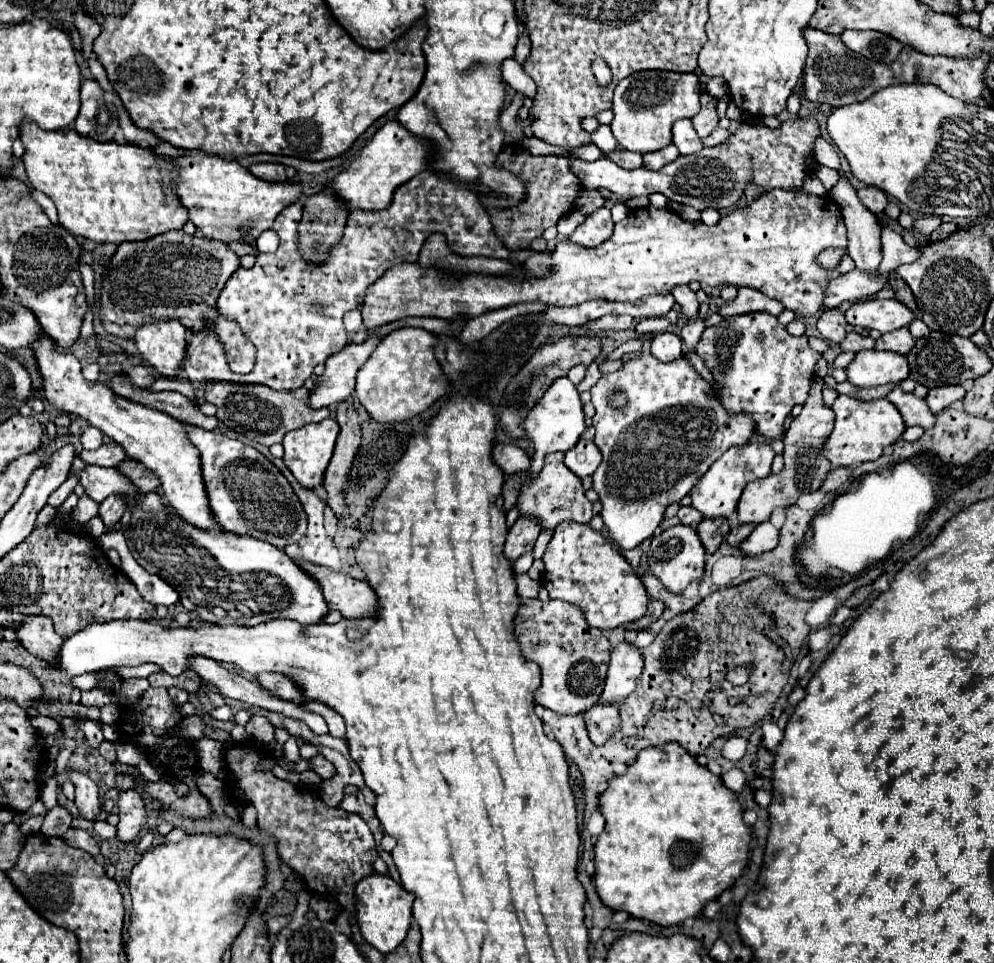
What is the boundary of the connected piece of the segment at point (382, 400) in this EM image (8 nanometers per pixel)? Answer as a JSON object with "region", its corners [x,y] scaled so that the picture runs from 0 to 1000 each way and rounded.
{"region":[[[401,341],[383,351],[371,374],[361,382],[357,401],[357,411],[377,438],[411,436],[450,407],[452,397],[436,368],[438,355],[440,349],[426,341]]]}

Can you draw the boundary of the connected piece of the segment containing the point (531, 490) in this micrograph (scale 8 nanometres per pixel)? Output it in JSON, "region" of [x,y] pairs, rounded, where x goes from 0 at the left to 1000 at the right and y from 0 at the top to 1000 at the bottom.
{"region":[[[556,469],[548,474],[548,484],[542,492],[542,496],[534,498],[532,490],[524,490],[526,492],[526,507],[520,519],[522,532],[530,534],[530,536],[538,536],[544,540],[546,548],[560,548],[564,542],[576,540],[582,544],[593,544],[593,540],[597,538],[595,532],[595,521],[589,517],[589,509],[585,503],[585,496],[578,494],[566,480],[566,469]]]}

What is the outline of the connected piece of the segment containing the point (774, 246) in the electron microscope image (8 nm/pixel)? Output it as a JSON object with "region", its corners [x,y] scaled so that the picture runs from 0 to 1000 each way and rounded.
{"region":[[[776,197],[747,218],[725,224],[719,237],[693,233],[679,220],[651,214],[619,233],[615,249],[599,260],[564,249],[554,262],[556,282],[550,289],[496,289],[470,285],[458,289],[422,274],[401,274],[389,280],[367,307],[363,328],[367,341],[379,341],[409,328],[456,332],[462,326],[478,330],[520,314],[578,318],[597,309],[641,314],[647,307],[671,305],[675,297],[701,291],[707,297],[752,297],[782,309],[804,328],[822,326],[834,291],[860,278],[854,264],[840,280],[828,280],[820,270],[830,258],[852,258],[852,239],[844,214],[834,204],[810,204],[804,197]]]}

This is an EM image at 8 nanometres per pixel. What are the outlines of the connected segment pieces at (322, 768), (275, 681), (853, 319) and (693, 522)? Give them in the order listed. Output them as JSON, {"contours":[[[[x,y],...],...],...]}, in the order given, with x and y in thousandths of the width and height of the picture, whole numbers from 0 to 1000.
{"contours":[[[[315,785],[315,787],[311,789],[311,800],[319,802],[325,810],[337,806],[337,798],[333,795],[333,791],[329,791],[327,787],[321,787],[321,785]]],[[[263,698],[257,702],[261,712],[271,717],[273,721],[279,721],[285,727],[293,727],[297,731],[305,731],[305,721],[301,719],[301,714],[293,708],[293,704],[285,702],[285,700],[277,700],[277,698]]],[[[884,309],[876,314],[862,314],[850,326],[852,336],[884,343],[886,347],[896,345],[900,341],[908,341],[921,330],[919,324],[904,312],[884,312]]],[[[685,525],[683,528],[683,532],[681,532],[681,536],[683,536],[683,540],[685,540],[685,544],[691,544],[691,546],[701,546],[701,542],[705,542],[707,540],[707,534],[703,532],[703,530],[699,530],[697,525]]]]}

